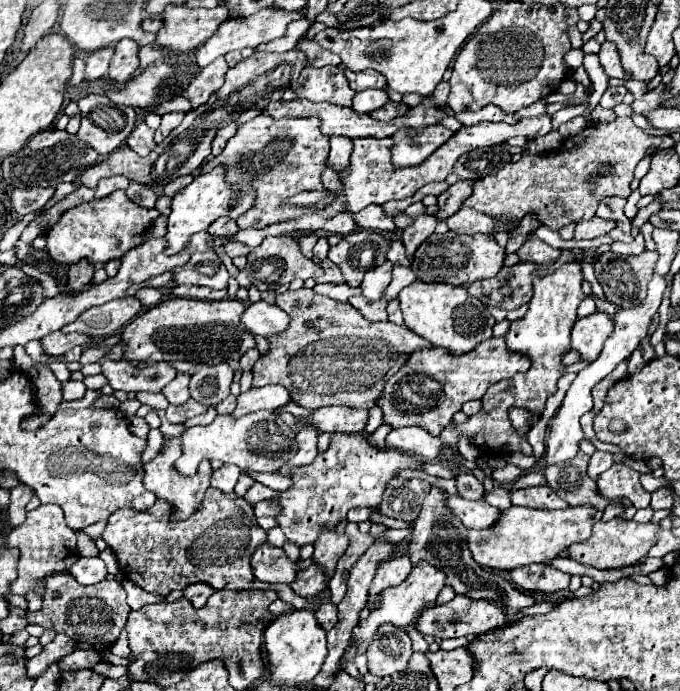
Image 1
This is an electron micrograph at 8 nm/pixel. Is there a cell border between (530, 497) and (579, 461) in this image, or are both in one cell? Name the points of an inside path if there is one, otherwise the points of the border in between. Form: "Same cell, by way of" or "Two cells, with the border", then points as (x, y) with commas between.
Two cells, with the border (547, 485), (550, 488), (552, 488), (552, 490), (556, 492), (556, 494), (560, 498), (562, 498), (562, 500), (565, 500), (569, 504), (569, 507)

